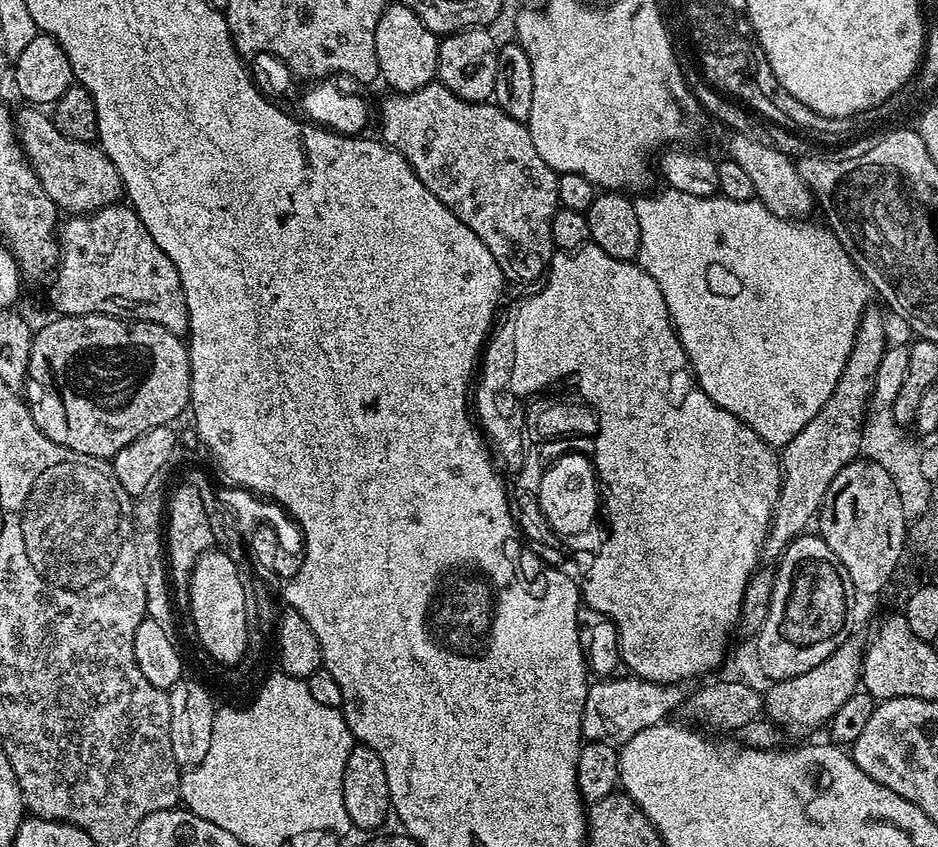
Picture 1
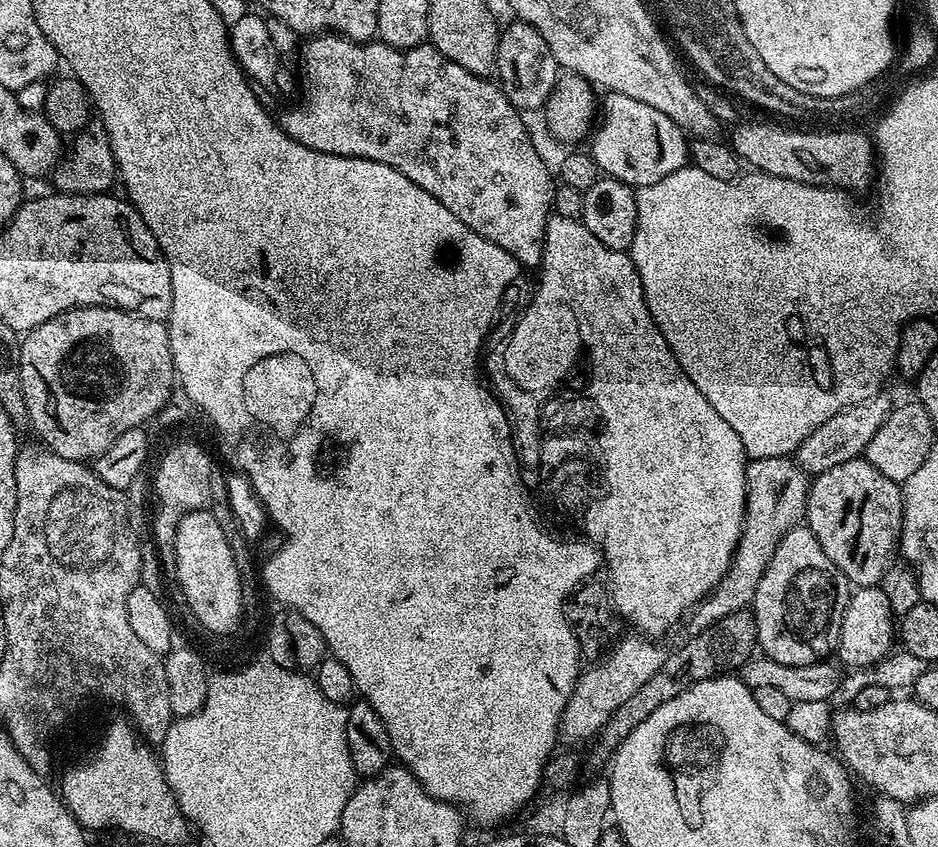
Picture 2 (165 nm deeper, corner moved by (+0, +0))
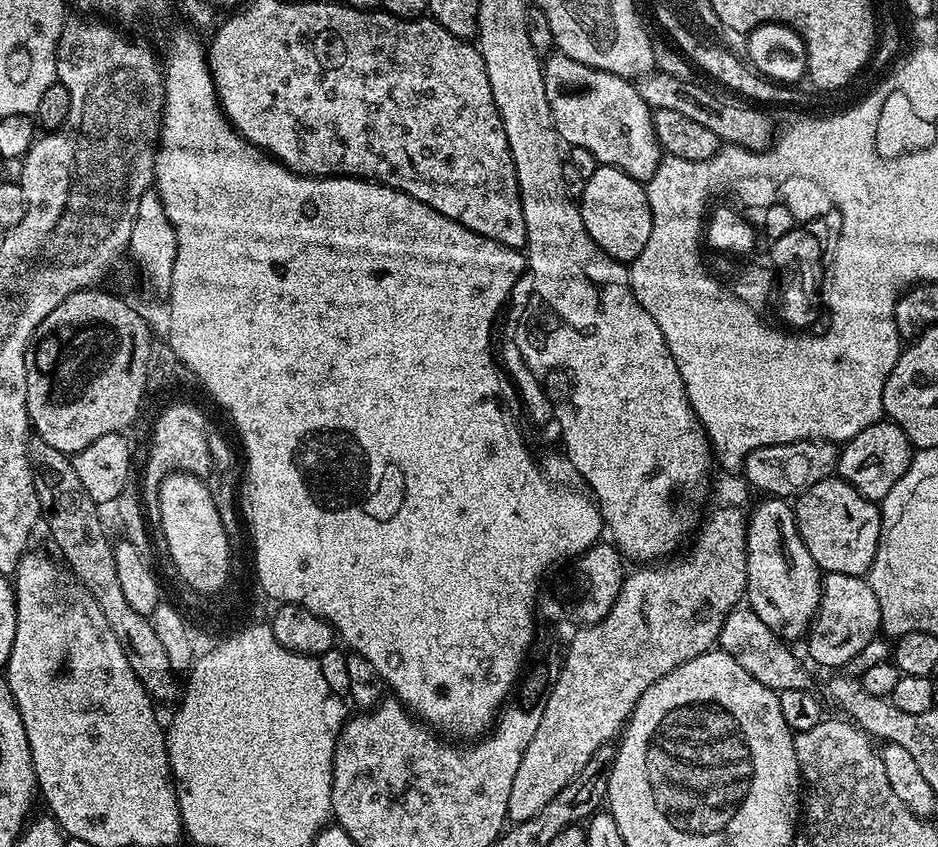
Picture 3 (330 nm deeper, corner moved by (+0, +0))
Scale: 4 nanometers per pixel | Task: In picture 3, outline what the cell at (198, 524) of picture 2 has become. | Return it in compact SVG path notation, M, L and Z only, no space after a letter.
M173 470L160 485L160 532L168 547L171 567L189 575L197 586L215 583L224 572L226 559L231 556L230 539L223 529L217 507L210 498L207 483L188 472Z

